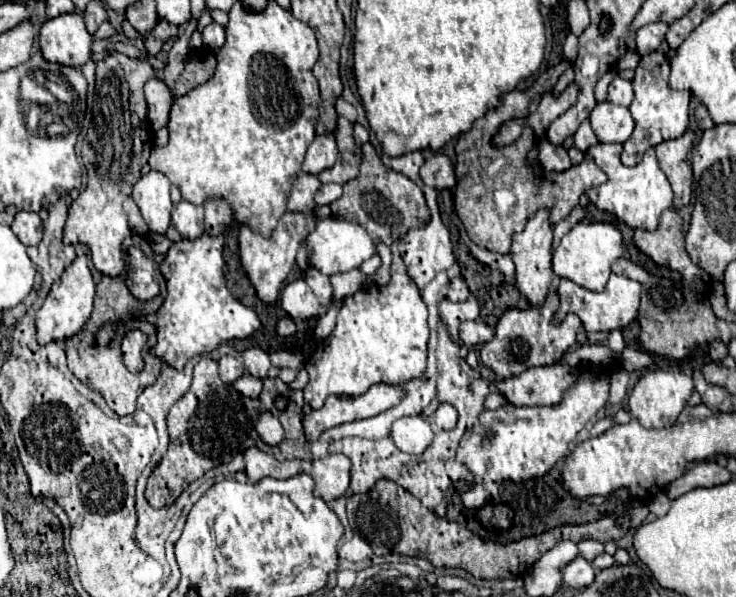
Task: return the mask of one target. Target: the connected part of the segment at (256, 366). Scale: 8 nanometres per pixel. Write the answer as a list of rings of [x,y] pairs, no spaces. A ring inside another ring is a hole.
[[[247,348],[243,352],[243,362],[245,362],[245,368],[249,370],[249,374],[255,378],[265,378],[267,370],[271,368],[269,356],[261,348]]]

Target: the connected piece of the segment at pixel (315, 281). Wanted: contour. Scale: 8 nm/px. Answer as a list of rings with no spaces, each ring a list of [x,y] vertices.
[[[309,268],[305,272],[305,282],[309,284],[309,288],[315,292],[317,300],[321,302],[321,306],[329,306],[333,300],[333,286],[329,282],[327,276],[323,276],[319,270]]]

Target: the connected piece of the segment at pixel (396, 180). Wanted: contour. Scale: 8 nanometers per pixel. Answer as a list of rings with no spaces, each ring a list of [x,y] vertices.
[[[369,142],[363,144],[361,174],[343,186],[343,196],[331,204],[331,210],[333,218],[357,222],[367,230],[375,244],[383,242],[387,246],[391,246],[395,240],[401,240],[411,228],[421,228],[429,224],[431,218],[423,190],[407,176],[387,168]]]

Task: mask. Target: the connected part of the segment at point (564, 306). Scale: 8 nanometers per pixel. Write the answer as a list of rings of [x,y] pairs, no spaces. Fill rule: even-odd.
[[[611,274],[607,286],[603,292],[591,292],[587,288],[581,288],[577,284],[573,284],[571,280],[565,280],[561,278],[559,280],[559,286],[557,286],[557,294],[559,294],[559,300],[561,300],[561,306],[555,314],[555,324],[559,324],[569,312],[577,314],[585,326],[587,332],[599,332],[599,330],[605,330],[605,332],[611,332],[615,328],[623,328],[627,326],[629,322],[633,322],[637,318],[637,310],[639,310],[639,294],[641,294],[641,284],[627,278],[627,276],[617,276],[617,274]]]

